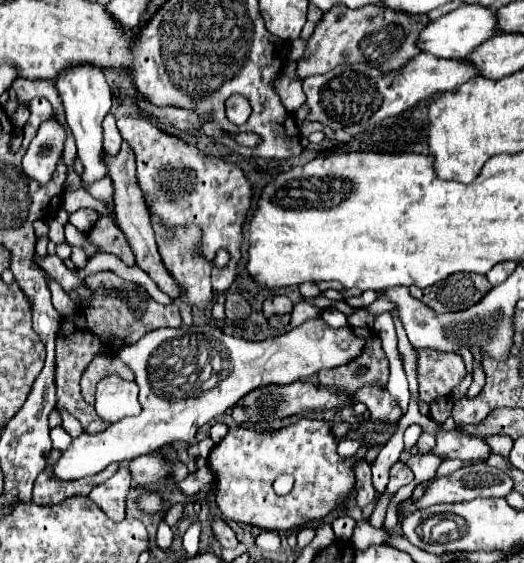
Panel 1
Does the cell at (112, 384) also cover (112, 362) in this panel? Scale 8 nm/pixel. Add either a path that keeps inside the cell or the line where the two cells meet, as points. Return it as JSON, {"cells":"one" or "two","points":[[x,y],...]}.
{"cells":"two","points":[[94,405],[96,386],[104,376],[119,374],[127,381],[135,381]]}

